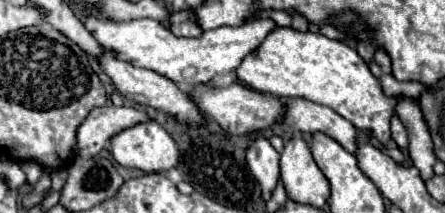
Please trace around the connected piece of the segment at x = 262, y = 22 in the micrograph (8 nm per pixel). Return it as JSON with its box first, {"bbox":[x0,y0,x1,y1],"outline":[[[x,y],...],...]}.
{"bbox":[84,17,276,87],"outline":[[[88,17],[84,19],[84,27],[96,37],[102,49],[114,51],[120,61],[156,71],[172,79],[180,87],[194,87],[212,81],[216,73],[234,71],[240,65],[240,61],[264,41],[264,37],[276,27],[276,23],[272,19],[252,19],[240,27],[218,27],[212,31],[204,31],[198,39],[176,37],[170,33],[170,29],[162,27],[150,17],[120,23]]]}

